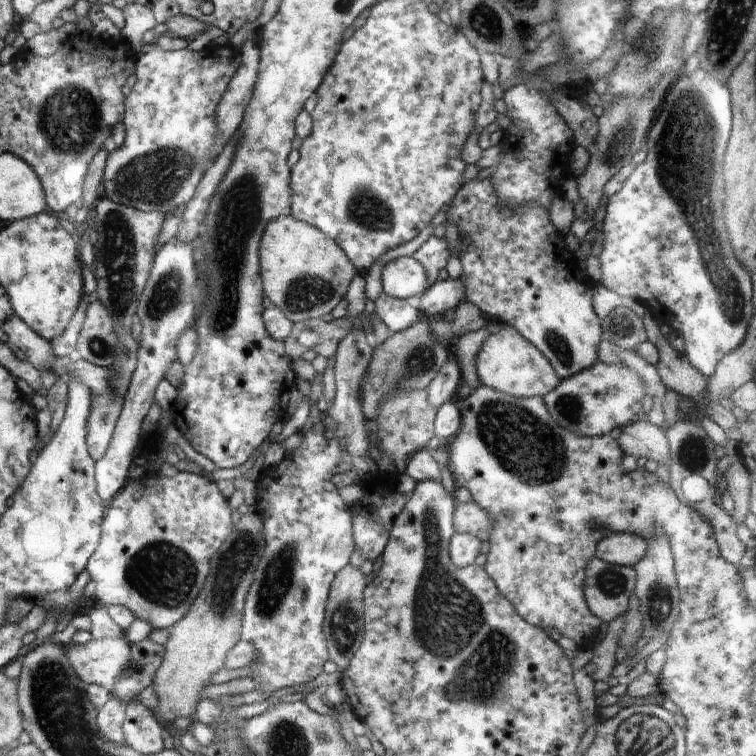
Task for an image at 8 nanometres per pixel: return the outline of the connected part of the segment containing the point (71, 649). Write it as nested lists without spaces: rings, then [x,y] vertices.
[[[92,638],[86,644],[73,644],[73,646],[65,646],[64,654],[70,660],[76,676],[81,682],[90,685],[96,684],[106,690],[111,691],[116,678],[120,676],[122,668],[126,668],[126,664],[130,662],[130,644],[120,638]]]

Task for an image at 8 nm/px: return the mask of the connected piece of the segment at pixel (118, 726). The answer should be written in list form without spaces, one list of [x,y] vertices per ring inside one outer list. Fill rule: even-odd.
[[[112,694],[108,702],[97,712],[96,725],[100,734],[116,746],[125,745],[122,726],[125,720],[126,708],[127,704]]]

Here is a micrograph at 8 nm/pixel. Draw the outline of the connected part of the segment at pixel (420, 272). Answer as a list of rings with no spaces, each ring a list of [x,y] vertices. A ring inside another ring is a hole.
[[[401,257],[386,264],[382,270],[383,293],[406,300],[422,296],[428,289],[424,266],[416,258]]]

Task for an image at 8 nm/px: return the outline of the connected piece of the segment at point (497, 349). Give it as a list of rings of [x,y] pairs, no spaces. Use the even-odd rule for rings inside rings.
[[[511,325],[500,326],[500,330],[496,334],[488,332],[486,341],[476,354],[476,372],[480,385],[514,397],[544,397],[561,382],[558,374],[554,372],[554,368],[550,366],[550,362]]]

